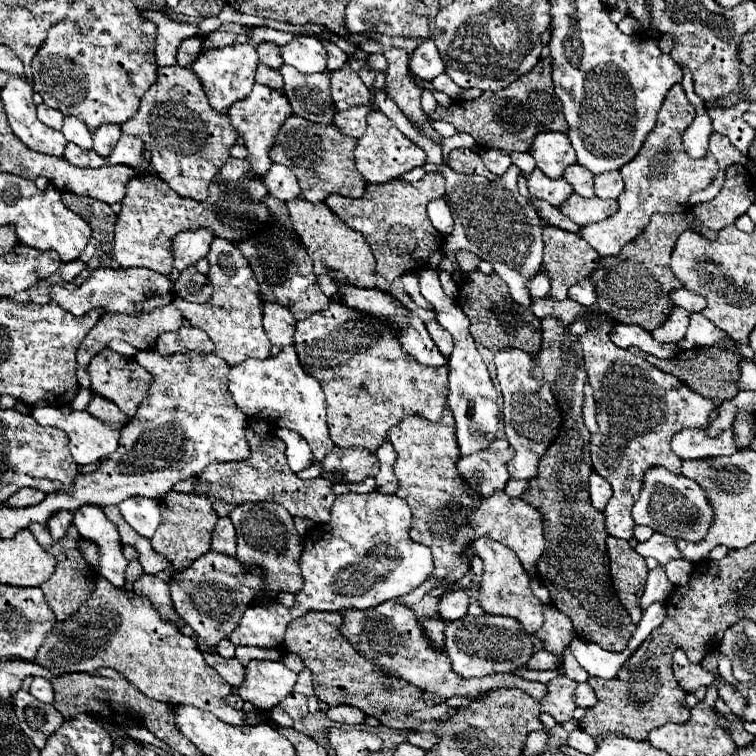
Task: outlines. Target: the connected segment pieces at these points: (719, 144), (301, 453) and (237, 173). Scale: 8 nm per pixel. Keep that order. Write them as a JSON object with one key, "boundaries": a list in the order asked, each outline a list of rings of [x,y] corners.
{"boundaries":[[[[713,133],[709,139],[709,151],[713,153],[713,157],[719,161],[721,171],[725,171],[729,165],[743,165],[747,169],[747,157],[743,157],[743,153],[739,153],[739,149],[735,149],[731,145],[731,141],[719,133]]],[[[279,429],[279,431],[275,431],[275,435],[279,435],[279,439],[285,441],[285,445],[287,445],[287,463],[295,473],[303,471],[311,465],[313,453],[311,453],[309,445],[299,437],[299,433],[293,433],[289,429]]],[[[227,159],[227,163],[219,169],[219,173],[215,175],[217,183],[229,183],[229,181],[239,181],[247,171],[247,163],[245,159]]]]}

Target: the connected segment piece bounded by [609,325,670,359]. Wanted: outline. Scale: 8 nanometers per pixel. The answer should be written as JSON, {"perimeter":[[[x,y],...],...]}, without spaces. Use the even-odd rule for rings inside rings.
{"perimeter":[[[617,325],[611,327],[609,333],[611,341],[619,347],[631,347],[637,345],[639,349],[655,355],[659,359],[668,359],[670,357],[670,344],[662,344],[657,342],[649,331],[639,329],[639,327],[631,327],[631,325]]]}

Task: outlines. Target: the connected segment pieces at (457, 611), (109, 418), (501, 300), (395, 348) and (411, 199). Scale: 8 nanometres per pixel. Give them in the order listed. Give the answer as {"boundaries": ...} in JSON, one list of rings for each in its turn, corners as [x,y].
{"boundaries":[[[[457,589],[457,591],[449,591],[443,593],[437,601],[437,615],[441,621],[457,621],[461,617],[465,617],[469,607],[469,597],[465,591]]],[[[93,395],[87,411],[91,411],[91,415],[101,419],[103,423],[111,423],[115,427],[127,423],[127,415],[117,405],[111,405],[111,401],[105,401],[105,397],[95,397]]],[[[473,271],[463,281],[459,281],[459,291],[455,295],[455,303],[463,309],[463,313],[471,321],[473,339],[489,349],[523,349],[529,355],[535,355],[541,345],[541,321],[529,311],[517,305],[507,289],[507,283],[497,275],[483,275],[481,271]]],[[[331,297],[323,313],[313,313],[311,317],[297,321],[295,347],[305,371],[313,375],[325,391],[327,425],[337,447],[367,447],[371,453],[375,453],[377,447],[387,439],[387,431],[401,423],[407,415],[417,413],[429,421],[439,421],[447,405],[447,367],[427,367],[419,361],[413,361],[413,357],[403,353],[395,327],[371,313],[343,305],[339,297]]],[[[427,173],[417,183],[393,179],[383,185],[369,185],[361,199],[347,199],[343,195],[329,195],[325,203],[329,209],[351,229],[361,231],[367,237],[377,261],[377,273],[387,281],[397,279],[407,269],[423,269],[433,249],[443,245],[443,235],[433,227],[427,217],[425,205],[445,195],[445,181],[439,173]]]]}

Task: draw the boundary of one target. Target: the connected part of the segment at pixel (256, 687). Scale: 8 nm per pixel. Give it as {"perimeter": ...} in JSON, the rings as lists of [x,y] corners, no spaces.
{"perimeter":[[[251,659],[245,681],[239,685],[243,701],[251,701],[257,709],[271,709],[285,699],[297,683],[297,673],[287,669],[281,661]]]}

